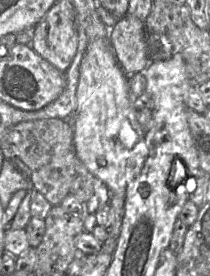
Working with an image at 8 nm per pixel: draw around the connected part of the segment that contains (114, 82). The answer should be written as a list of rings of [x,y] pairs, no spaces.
[[[108,37],[97,38],[91,41],[87,47],[86,53],[81,63],[81,73],[80,80],[77,89],[77,110],[72,119],[72,129],[73,129],[73,145],[77,158],[85,165],[85,167],[97,178],[99,178],[109,189],[110,198],[112,194],[116,194],[119,196],[126,197],[126,188],[127,185],[135,179],[147,158],[148,155],[148,146],[145,141],[145,132],[142,129],[136,118],[136,112],[134,107],[132,106],[129,96],[128,96],[128,88],[127,88],[127,76],[119,65],[116,56],[113,51],[113,47]]]

